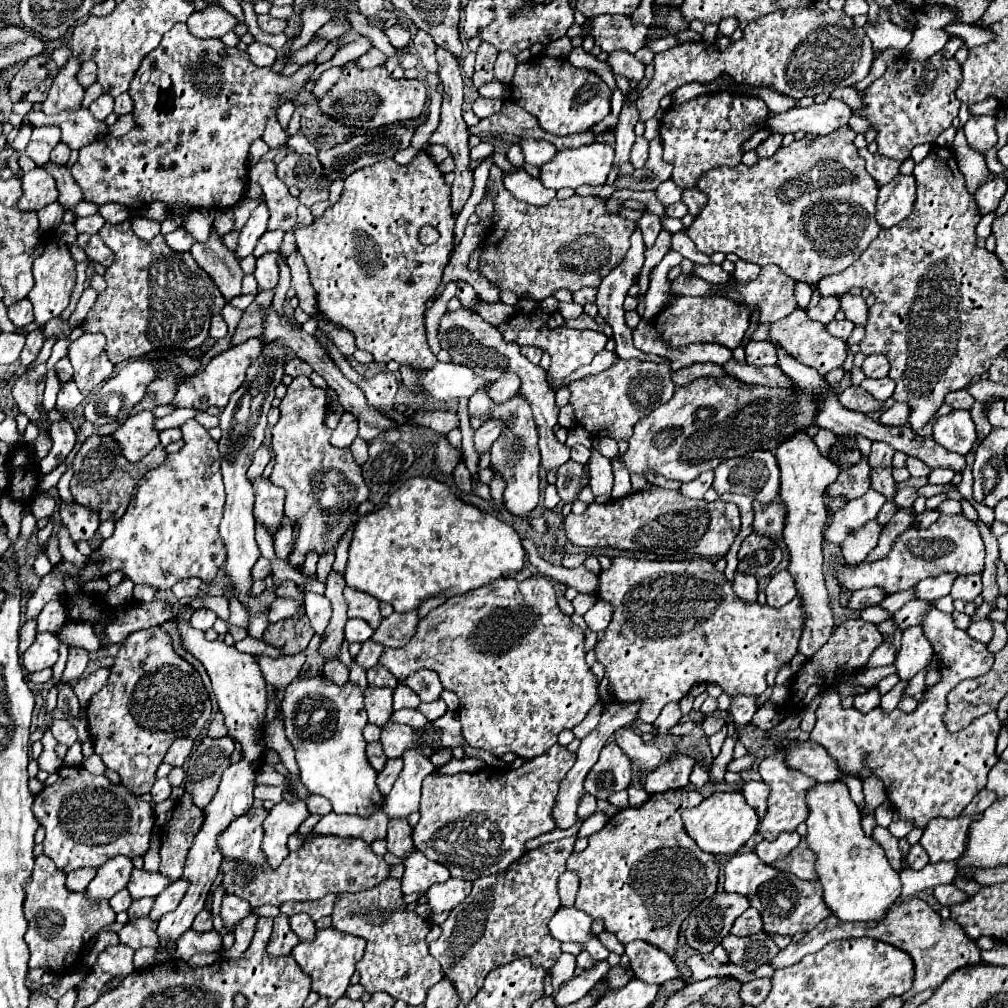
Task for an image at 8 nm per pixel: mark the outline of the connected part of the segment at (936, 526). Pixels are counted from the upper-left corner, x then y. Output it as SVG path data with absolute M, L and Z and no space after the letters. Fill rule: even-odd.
M940 515L938 521L926 529L908 527L904 533L900 533L882 561L858 565L842 563L836 569L836 577L840 585L844 585L848 591L880 587L884 595L892 595L904 589L912 589L918 581L926 577L936 577L948 571L956 571L958 575L982 573L984 555L984 541L972 521L968 521L964 515Z

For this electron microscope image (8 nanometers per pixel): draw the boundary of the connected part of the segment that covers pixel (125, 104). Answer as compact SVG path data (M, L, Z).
M128 93L124 95L118 95L116 97L116 107L114 107L114 113L120 117L120 115L126 115L126 113L132 113L132 99Z

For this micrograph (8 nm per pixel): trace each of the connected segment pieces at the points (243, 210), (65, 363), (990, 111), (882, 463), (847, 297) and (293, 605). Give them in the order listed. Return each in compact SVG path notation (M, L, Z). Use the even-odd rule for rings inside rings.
M264 195L258 197L258 199L248 199L244 197L236 207L234 207L234 217L236 217L236 227L234 231L238 231L238 227L244 227L244 223L248 221L252 209L256 209L260 203L264 203Z
M62 357L56 365L54 365L54 371L56 371L56 377L60 379L60 383L68 383L72 379L72 365L66 357Z
M994 97L984 99L984 101L974 103L974 105L968 107L968 111L970 111L972 117L978 117L978 115L996 115L998 109L1000 109L1000 103L998 103L998 99L994 99Z
M874 441L872 443L872 451L870 451L870 467L892 467L892 457L896 451L892 451L892 447L888 447L888 443L880 443Z
M850 293L840 295L840 309L844 311L846 319L852 321L854 325L866 325L868 307L866 307L866 303L864 303L862 297L854 297Z
M276 597L270 605L270 623L278 623L282 619L298 619L298 615L304 613L304 605L296 599L286 599L286 597Z

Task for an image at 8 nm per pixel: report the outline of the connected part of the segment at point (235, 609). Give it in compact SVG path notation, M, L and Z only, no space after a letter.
M230 599L230 623L238 627L248 627L250 613L248 607L240 599Z

